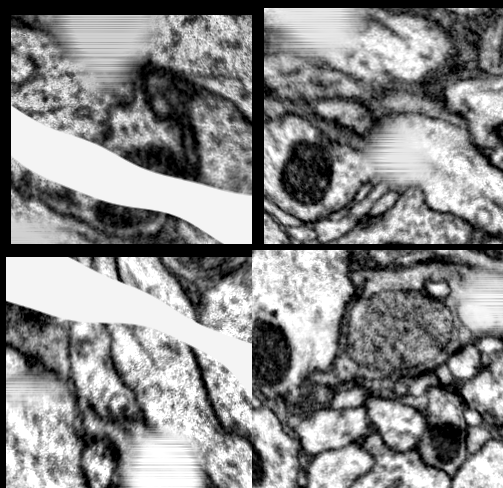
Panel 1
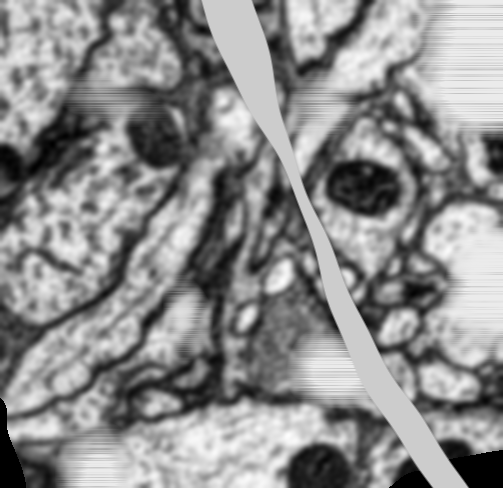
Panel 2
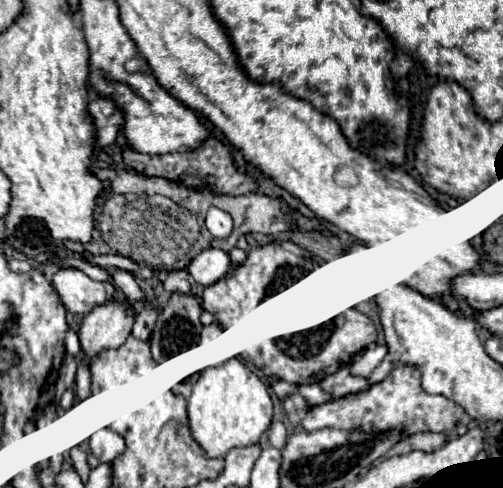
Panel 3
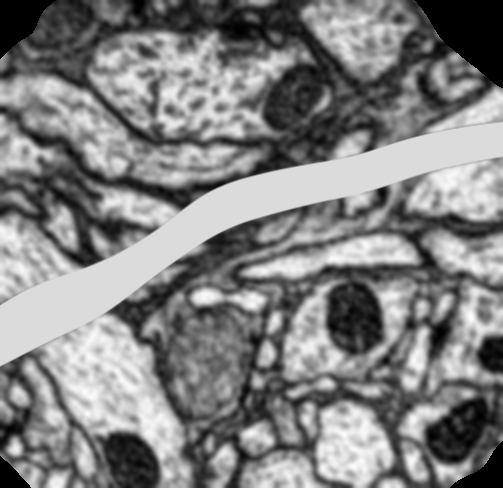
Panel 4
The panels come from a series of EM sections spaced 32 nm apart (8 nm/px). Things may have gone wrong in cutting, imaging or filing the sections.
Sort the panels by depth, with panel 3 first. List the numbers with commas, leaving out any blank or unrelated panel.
3, 1, 2, 4

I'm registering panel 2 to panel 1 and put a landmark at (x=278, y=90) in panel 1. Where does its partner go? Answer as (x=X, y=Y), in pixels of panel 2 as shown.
(x=278, y=209)

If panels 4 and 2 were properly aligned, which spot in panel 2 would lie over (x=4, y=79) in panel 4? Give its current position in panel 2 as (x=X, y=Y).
(x=15, y=395)

